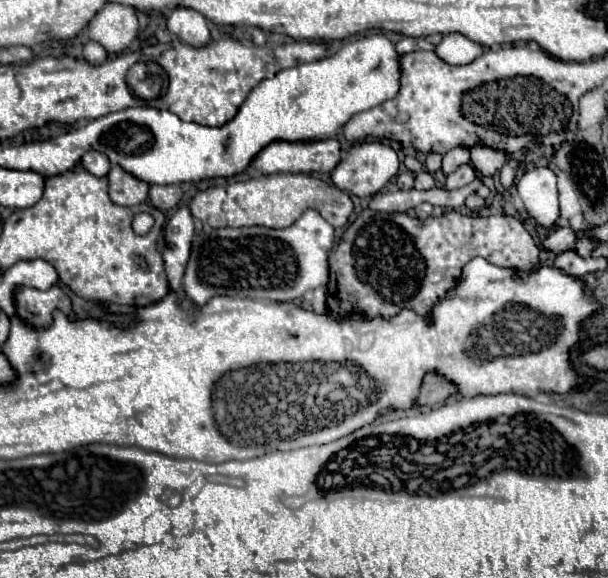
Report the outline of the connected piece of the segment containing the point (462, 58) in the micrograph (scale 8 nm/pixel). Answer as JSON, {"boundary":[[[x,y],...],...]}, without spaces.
{"boundary":[[[444,34],[442,42],[436,46],[436,54],[448,64],[470,64],[476,60],[484,48],[478,42],[462,34]]]}

